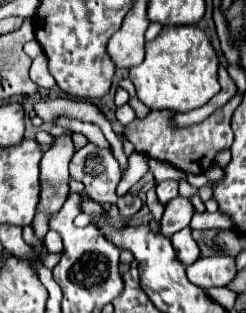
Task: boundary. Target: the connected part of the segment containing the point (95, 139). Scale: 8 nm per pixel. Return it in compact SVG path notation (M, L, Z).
M57 120L59 126L65 126L65 128L71 128L73 132L81 132L91 144L97 144L99 148L109 148L109 142L105 140L103 132L99 130L99 126L95 124L89 124L89 122L81 122L81 120Z

